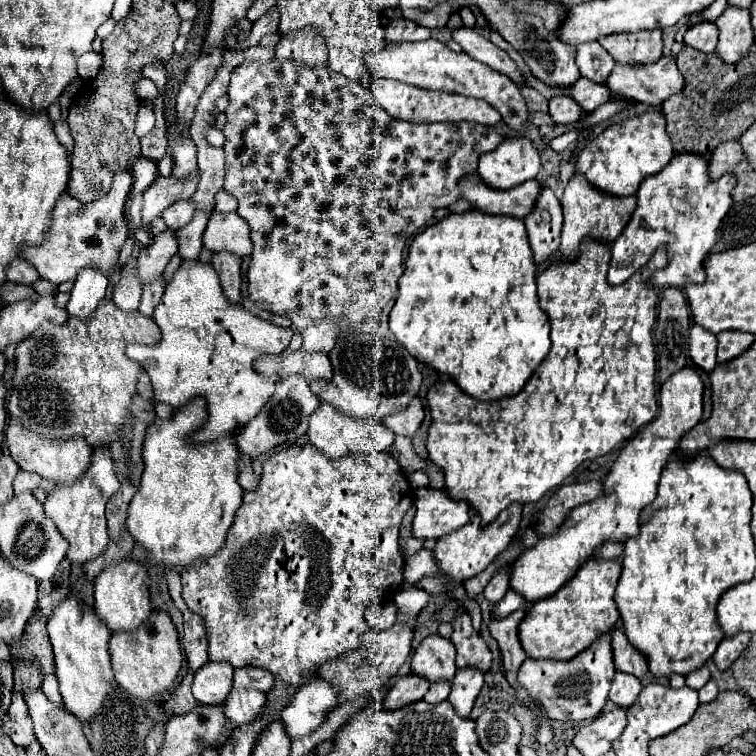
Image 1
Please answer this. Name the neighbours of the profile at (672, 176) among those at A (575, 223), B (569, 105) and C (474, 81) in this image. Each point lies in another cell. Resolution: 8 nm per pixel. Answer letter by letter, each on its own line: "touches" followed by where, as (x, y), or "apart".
A: touches (629, 219)
B: apart
C: apart

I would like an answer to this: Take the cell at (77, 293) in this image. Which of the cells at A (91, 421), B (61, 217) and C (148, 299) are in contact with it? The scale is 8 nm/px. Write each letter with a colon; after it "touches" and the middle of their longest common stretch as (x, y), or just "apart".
A: touches (92, 312)
B: touches (91, 265)
C: apart

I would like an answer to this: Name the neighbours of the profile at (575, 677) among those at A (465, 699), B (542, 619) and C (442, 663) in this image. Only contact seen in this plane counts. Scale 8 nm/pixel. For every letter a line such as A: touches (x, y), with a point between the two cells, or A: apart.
A: apart
B: touches (571, 657)
C: apart

